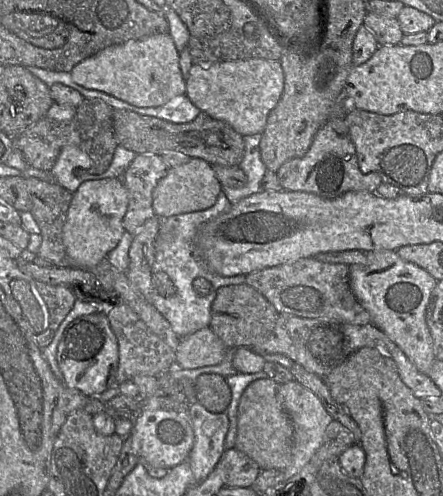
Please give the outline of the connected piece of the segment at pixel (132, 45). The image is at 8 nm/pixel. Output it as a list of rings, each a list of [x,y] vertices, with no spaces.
[[[168,33],[107,47],[77,64],[70,75],[75,83],[86,89],[102,91],[141,108],[163,106],[186,94],[179,53]]]

